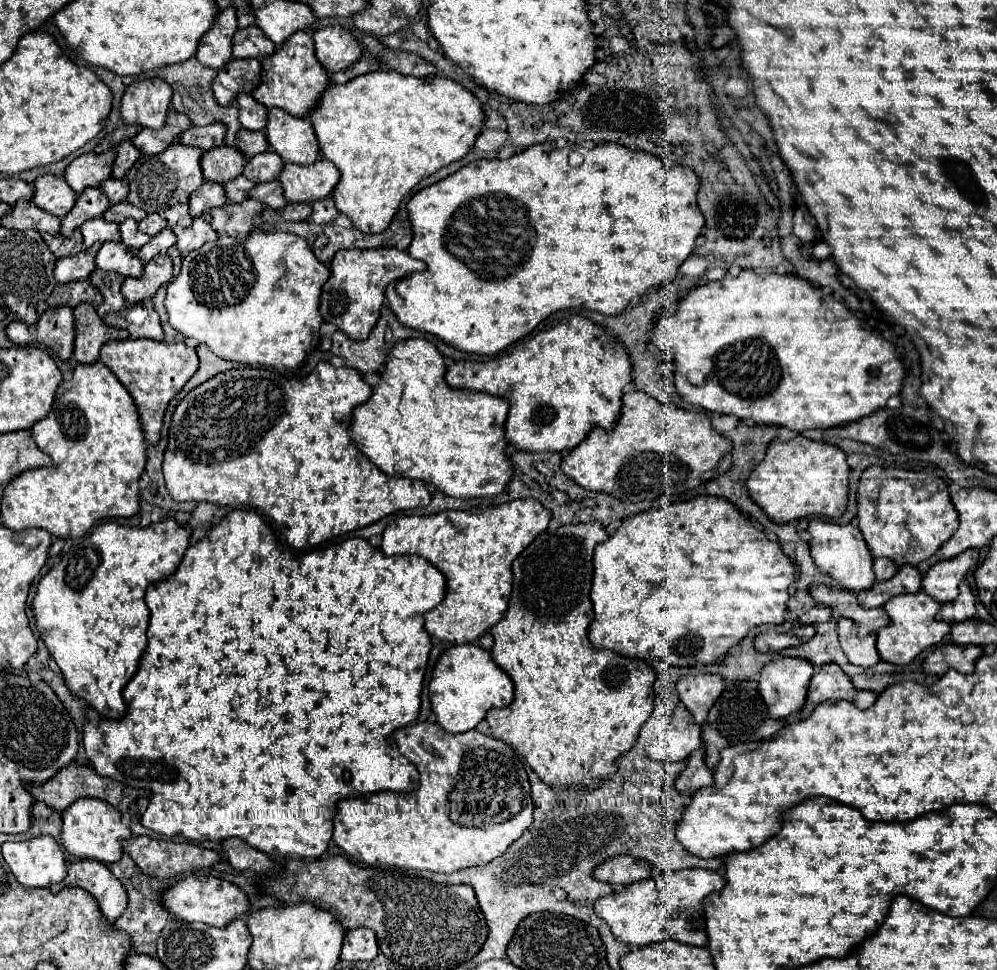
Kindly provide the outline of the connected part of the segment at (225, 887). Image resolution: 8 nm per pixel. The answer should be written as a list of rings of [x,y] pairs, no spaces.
[[[186,876],[178,880],[174,886],[162,892],[160,904],[172,916],[184,922],[202,922],[208,926],[226,926],[232,918],[240,918],[250,908],[246,894],[238,886],[220,878],[214,878],[214,876],[206,876],[206,878]]]

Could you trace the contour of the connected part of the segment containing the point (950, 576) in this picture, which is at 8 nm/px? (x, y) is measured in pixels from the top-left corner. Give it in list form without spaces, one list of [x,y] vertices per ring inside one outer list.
[[[966,550],[958,554],[956,558],[942,560],[934,564],[926,576],[922,578],[922,588],[928,596],[938,600],[940,604],[954,602],[958,596],[958,584],[966,576],[966,572],[978,564],[980,552],[978,550]]]

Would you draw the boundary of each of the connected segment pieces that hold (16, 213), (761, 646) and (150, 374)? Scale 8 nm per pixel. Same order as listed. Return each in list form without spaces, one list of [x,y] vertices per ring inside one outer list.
[[[20,200],[8,216],[2,218],[2,226],[10,230],[38,230],[38,232],[50,232],[60,234],[60,218],[40,210],[34,202]]]
[[[766,632],[766,634],[758,634],[754,644],[756,644],[756,650],[760,652],[780,652],[796,644],[796,634],[794,632],[786,632],[786,634]]]
[[[116,340],[106,342],[100,350],[100,362],[108,366],[114,376],[124,384],[138,406],[138,414],[142,420],[144,436],[148,444],[158,444],[160,428],[164,422],[164,412],[170,400],[184,388],[184,384],[198,370],[198,356],[194,348],[188,348],[184,342],[156,342],[156,340]]]

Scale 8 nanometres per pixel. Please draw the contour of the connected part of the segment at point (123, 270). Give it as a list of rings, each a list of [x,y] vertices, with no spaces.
[[[106,242],[96,256],[96,266],[100,270],[112,270],[122,276],[142,276],[142,264],[138,256],[122,242]]]

